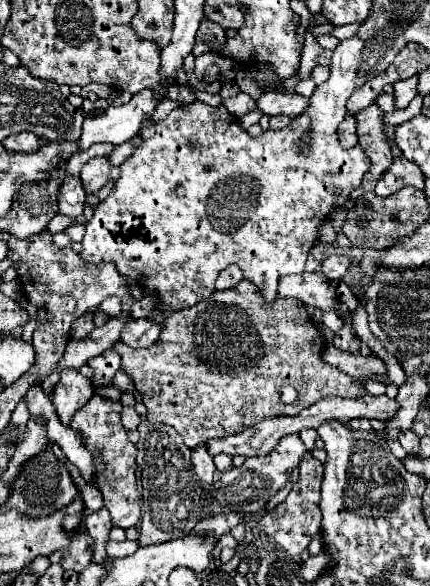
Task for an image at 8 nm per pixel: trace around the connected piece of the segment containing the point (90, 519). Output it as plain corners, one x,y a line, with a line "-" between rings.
102,507
100,511
96,511
96,513
90,513
88,517
86,517
86,527
88,527
88,533
90,533
90,537
94,539
94,557
100,557
100,563
102,561
106,561
108,559
108,555
106,555
106,551
104,551
104,543
108,543
108,531
110,531
110,527
112,527
112,523
110,523
110,515
108,515
108,511

